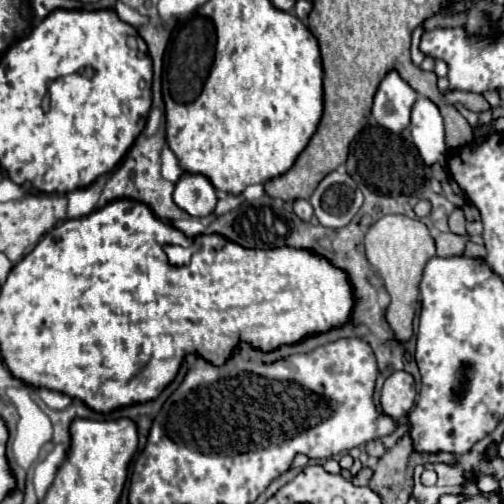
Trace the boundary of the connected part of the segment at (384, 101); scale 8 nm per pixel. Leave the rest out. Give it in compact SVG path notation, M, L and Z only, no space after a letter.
M390 72L378 86L370 118L390 132L402 132L410 124L414 100L416 92L396 72Z

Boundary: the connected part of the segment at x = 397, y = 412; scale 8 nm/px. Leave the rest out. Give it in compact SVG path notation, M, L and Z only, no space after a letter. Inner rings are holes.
M394 372L382 388L380 396L380 406L384 414L390 418L400 418L406 416L416 400L414 392L414 378L408 372Z

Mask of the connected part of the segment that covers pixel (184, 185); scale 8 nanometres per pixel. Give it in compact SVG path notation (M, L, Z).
M184 172L174 188L174 202L190 216L208 216L216 206L216 190L202 174Z

